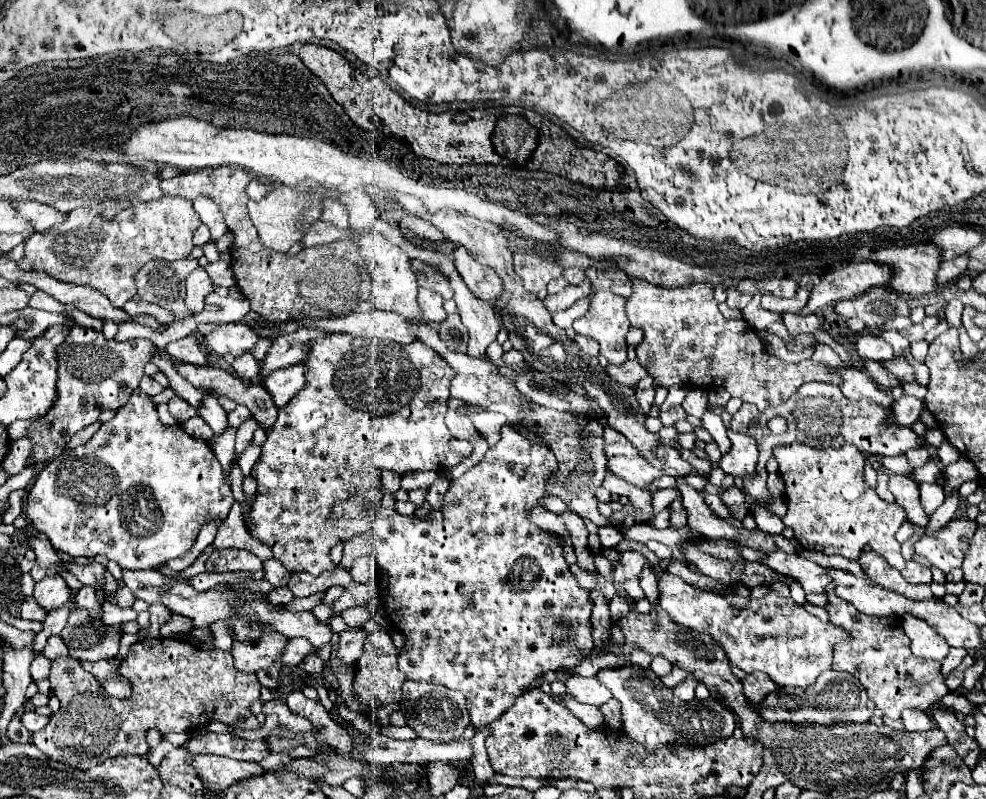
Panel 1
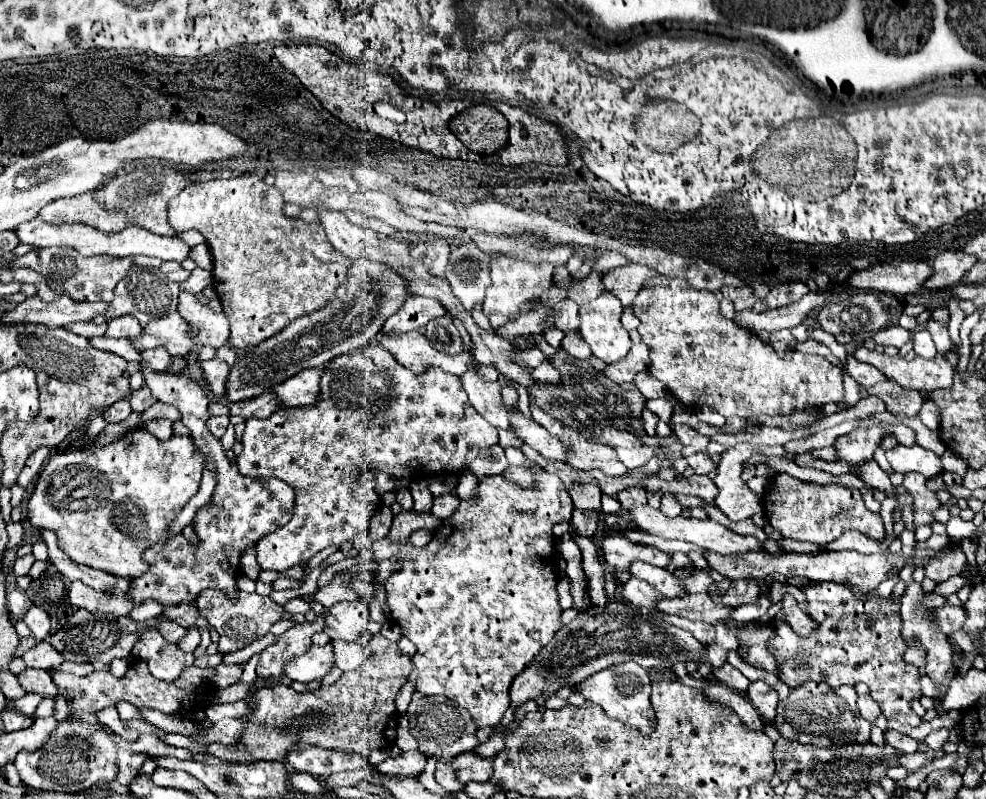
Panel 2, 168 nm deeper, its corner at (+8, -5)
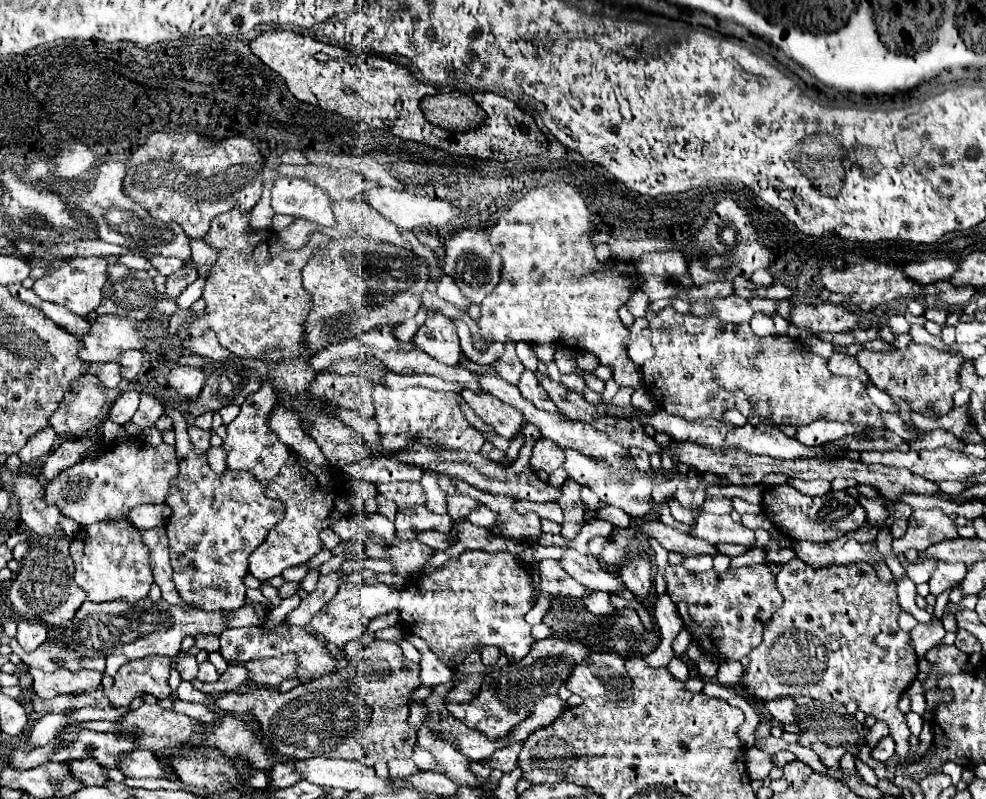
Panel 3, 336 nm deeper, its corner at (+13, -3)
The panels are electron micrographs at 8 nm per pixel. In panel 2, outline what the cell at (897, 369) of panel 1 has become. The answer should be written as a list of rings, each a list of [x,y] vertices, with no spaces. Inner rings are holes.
[[[853,355],[847,357],[847,371],[861,385],[875,385],[875,383],[887,381],[887,377],[877,367],[873,367],[869,363],[859,363],[859,361],[855,361]]]

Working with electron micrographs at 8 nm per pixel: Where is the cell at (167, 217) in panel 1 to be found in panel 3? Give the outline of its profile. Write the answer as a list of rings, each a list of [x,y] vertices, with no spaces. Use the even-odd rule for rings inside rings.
[[[76,257],[70,259],[62,269],[52,269],[50,275],[34,283],[34,293],[42,301],[68,307],[76,315],[88,315],[102,301],[102,285],[106,283],[106,257]]]

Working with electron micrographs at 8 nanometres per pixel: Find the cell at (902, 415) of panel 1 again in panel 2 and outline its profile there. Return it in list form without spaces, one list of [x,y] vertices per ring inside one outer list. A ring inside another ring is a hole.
[[[873,425],[869,429],[855,429],[843,437],[837,437],[833,447],[839,453],[839,459],[859,465],[875,459],[873,457],[875,449],[881,445],[883,439],[885,439],[885,431],[879,431],[879,427]]]

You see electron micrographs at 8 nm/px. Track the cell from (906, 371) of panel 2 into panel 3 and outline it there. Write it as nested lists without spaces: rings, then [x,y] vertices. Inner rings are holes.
[[[910,343],[906,349],[894,351],[868,351],[862,349],[856,355],[860,367],[868,373],[870,383],[880,391],[888,393],[894,399],[906,401],[912,411],[920,413],[922,417],[942,417],[954,407],[952,395],[960,389],[958,377],[964,367],[964,357],[960,353],[948,353],[934,349],[930,345],[916,345]]]

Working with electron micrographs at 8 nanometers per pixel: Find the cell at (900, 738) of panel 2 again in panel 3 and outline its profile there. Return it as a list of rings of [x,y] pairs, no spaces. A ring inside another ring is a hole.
[[[890,735],[882,737],[882,739],[876,743],[876,747],[872,749],[872,753],[870,753],[870,757],[872,757],[872,759],[882,761],[882,763],[886,763],[892,755],[894,755],[894,741],[892,741],[892,737],[890,737]]]

